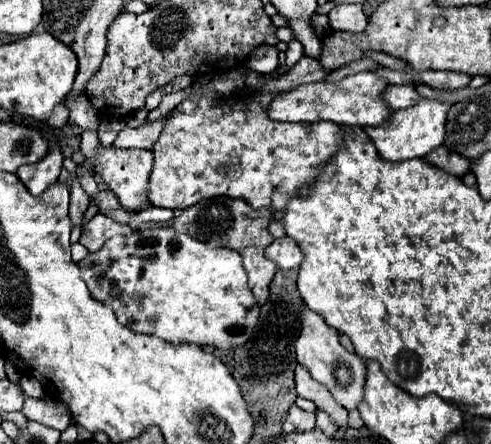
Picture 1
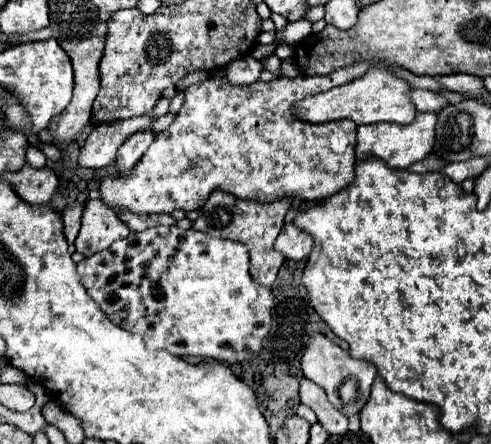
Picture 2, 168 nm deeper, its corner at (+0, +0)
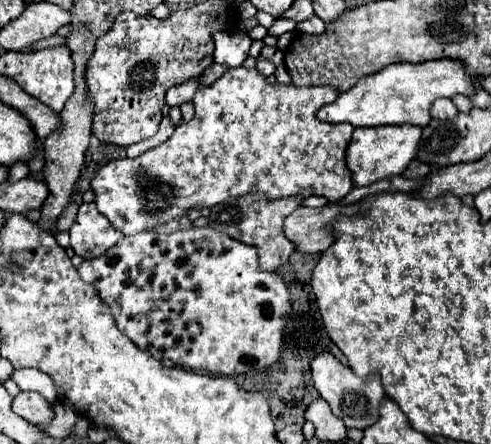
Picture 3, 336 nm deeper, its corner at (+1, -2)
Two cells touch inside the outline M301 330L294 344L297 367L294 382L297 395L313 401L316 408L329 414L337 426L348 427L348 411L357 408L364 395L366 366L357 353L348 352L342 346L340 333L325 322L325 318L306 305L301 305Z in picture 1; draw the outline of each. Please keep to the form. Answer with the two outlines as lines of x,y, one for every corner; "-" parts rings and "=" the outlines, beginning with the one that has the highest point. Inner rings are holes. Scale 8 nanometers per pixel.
301,305
301,330
294,344
294,351
299,364
309,370
311,377
324,384
334,400
345,410
357,408
364,395
366,366
364,359
357,353
348,352
342,346
340,333
325,322
325,318
306,305
=
298,363
295,367
294,382
298,397
313,401
316,408
327,412
337,426
348,427
348,410
342,408
329,393
328,388
318,380
314,380
309,370
302,364

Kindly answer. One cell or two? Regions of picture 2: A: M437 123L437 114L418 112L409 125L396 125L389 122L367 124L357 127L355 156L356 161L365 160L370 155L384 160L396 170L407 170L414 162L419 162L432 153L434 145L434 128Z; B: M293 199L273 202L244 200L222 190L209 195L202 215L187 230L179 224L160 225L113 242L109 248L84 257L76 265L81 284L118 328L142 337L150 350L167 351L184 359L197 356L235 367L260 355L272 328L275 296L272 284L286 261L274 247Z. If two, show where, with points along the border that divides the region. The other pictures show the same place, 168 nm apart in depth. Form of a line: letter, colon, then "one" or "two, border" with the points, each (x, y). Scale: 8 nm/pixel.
A: one
B: two, border (192, 228), (210, 235), (240, 241), (248, 249), (250, 275), (259, 283), (271, 287)

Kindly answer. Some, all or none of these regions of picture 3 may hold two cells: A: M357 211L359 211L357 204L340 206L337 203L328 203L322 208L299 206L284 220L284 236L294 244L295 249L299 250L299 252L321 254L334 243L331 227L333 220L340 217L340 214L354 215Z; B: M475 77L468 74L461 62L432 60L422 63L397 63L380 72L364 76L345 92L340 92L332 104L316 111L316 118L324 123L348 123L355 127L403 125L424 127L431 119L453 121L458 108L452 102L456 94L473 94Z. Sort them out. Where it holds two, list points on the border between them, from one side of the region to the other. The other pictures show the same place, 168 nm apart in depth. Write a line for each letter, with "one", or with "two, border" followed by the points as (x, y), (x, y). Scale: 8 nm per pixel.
A: one
B: two, border (451, 99), (445, 96), (437, 98), (430, 107), (431, 118)

